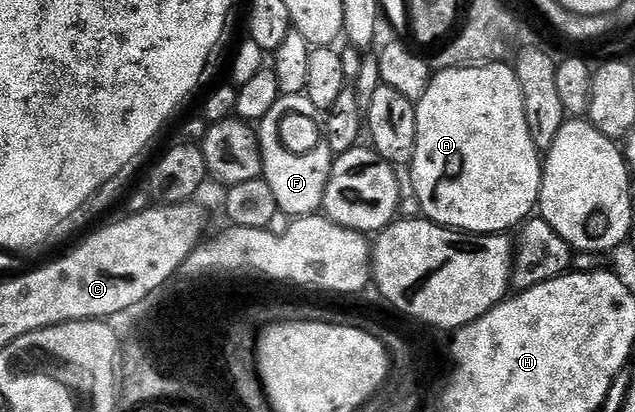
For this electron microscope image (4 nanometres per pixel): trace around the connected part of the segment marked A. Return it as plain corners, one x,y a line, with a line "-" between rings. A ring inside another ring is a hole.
510,64
474,65
464,69
440,69
434,74
421,99
415,107
417,115
417,143
415,154
409,166
413,196
420,200
423,217
447,229
457,229
465,233
507,233
511,228
522,226
536,212
543,178
543,163
541,150
534,145
533,135
530,134
526,122
525,99
521,91
521,83
517,79
514,68

